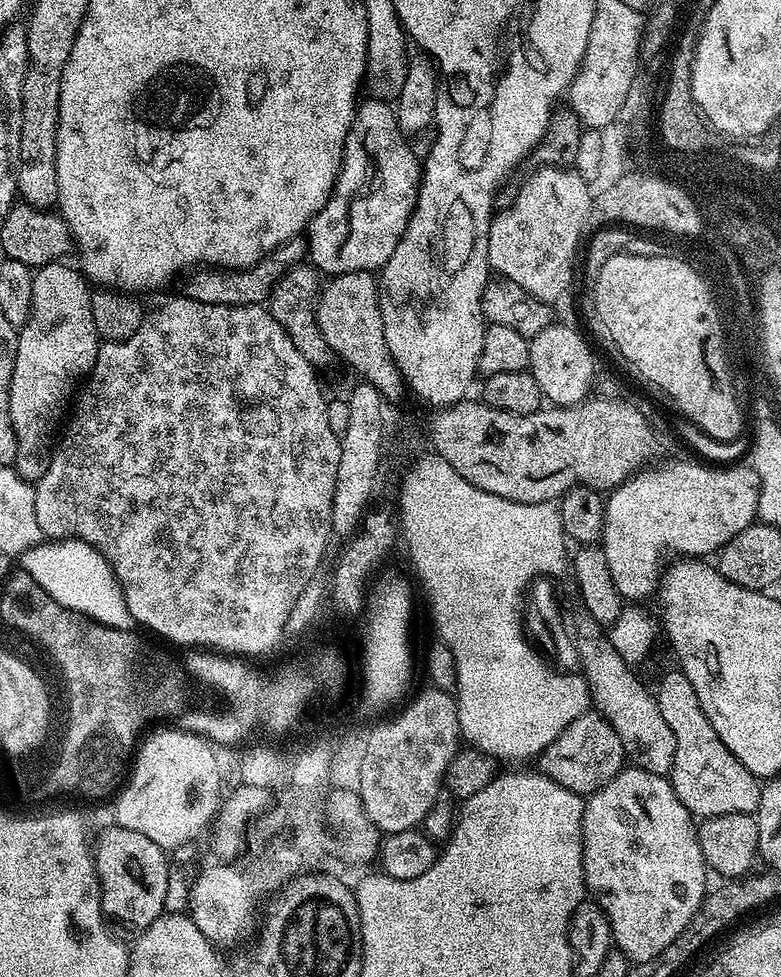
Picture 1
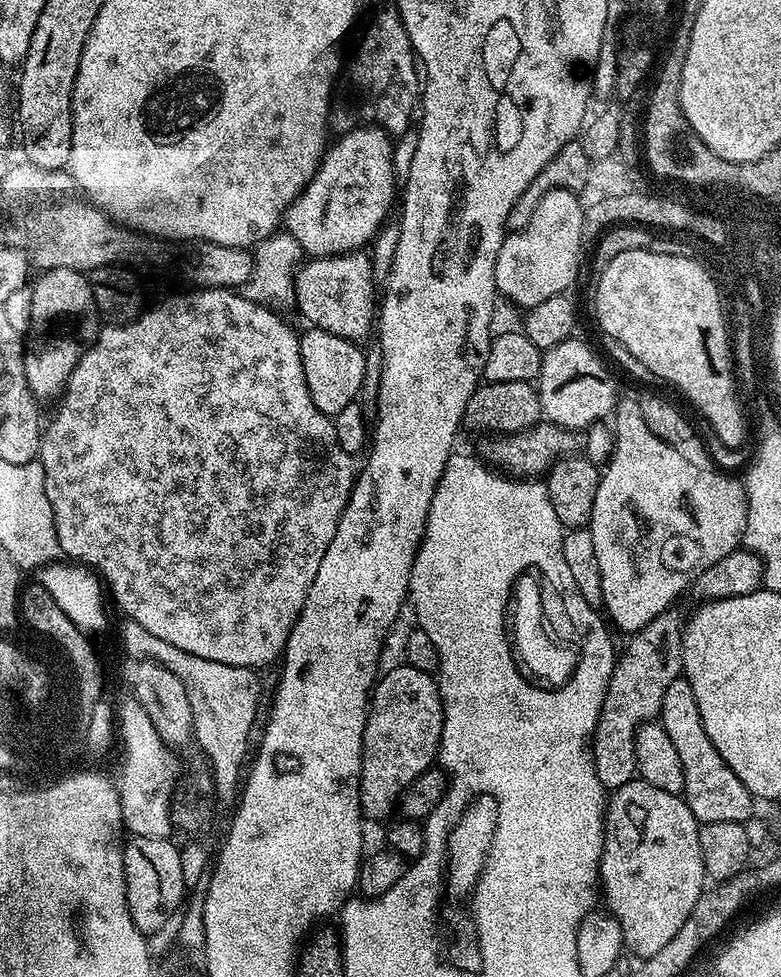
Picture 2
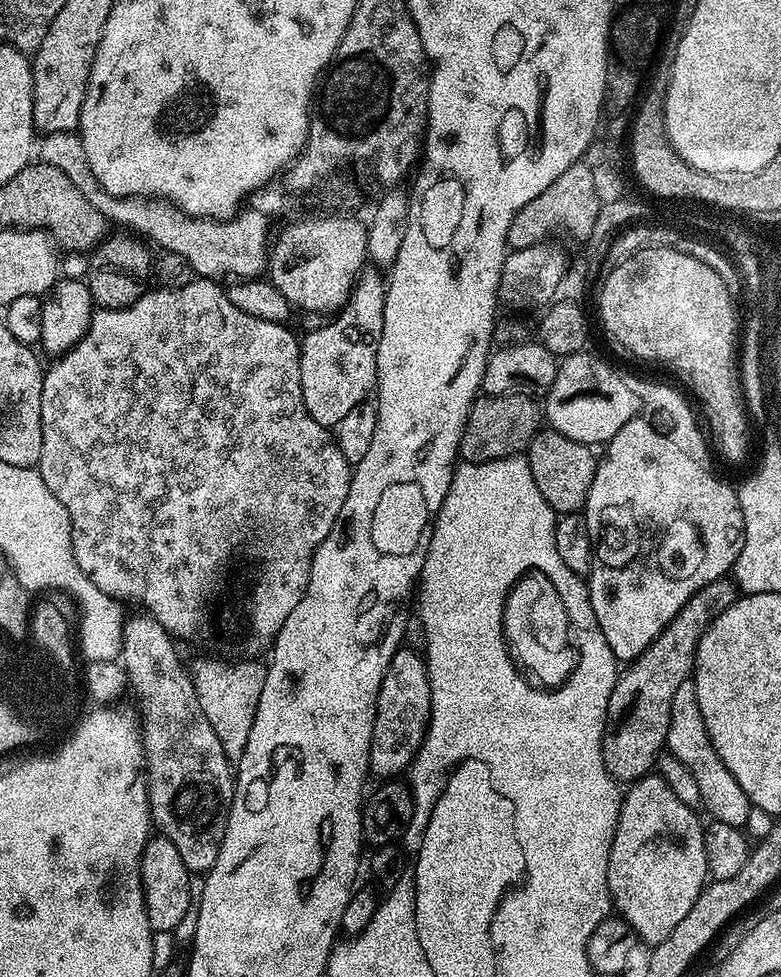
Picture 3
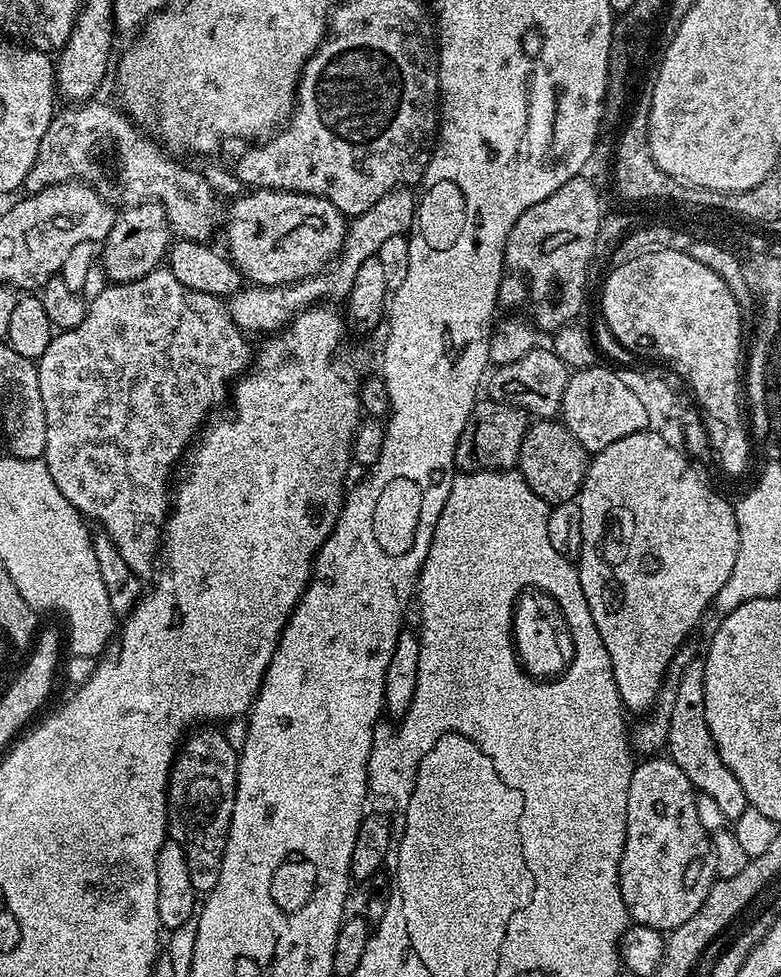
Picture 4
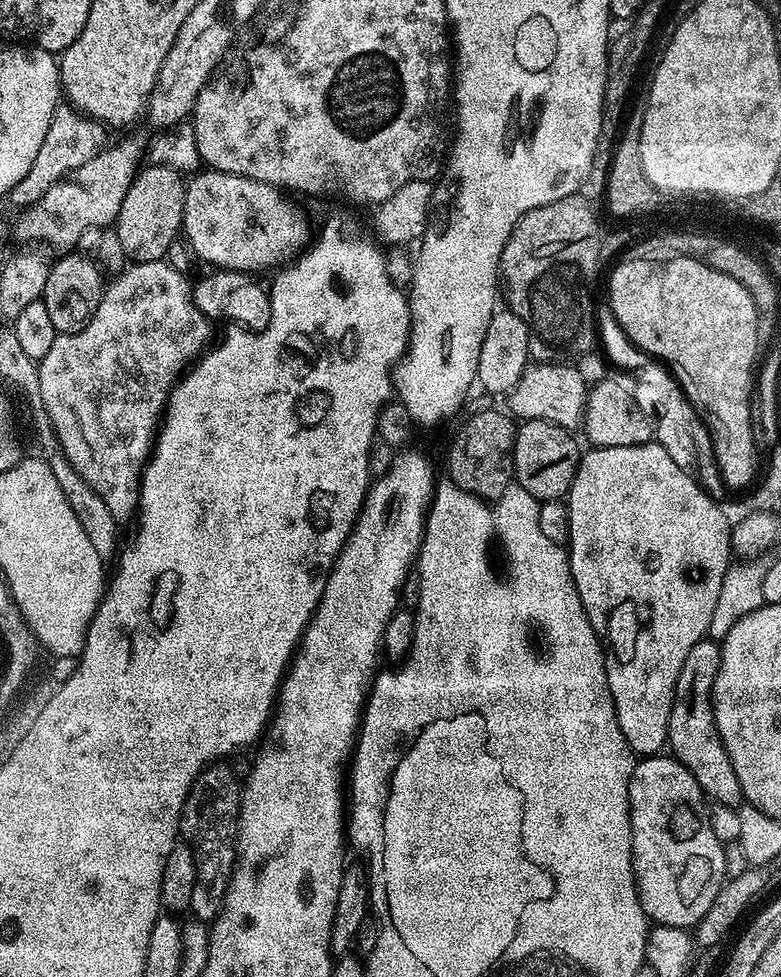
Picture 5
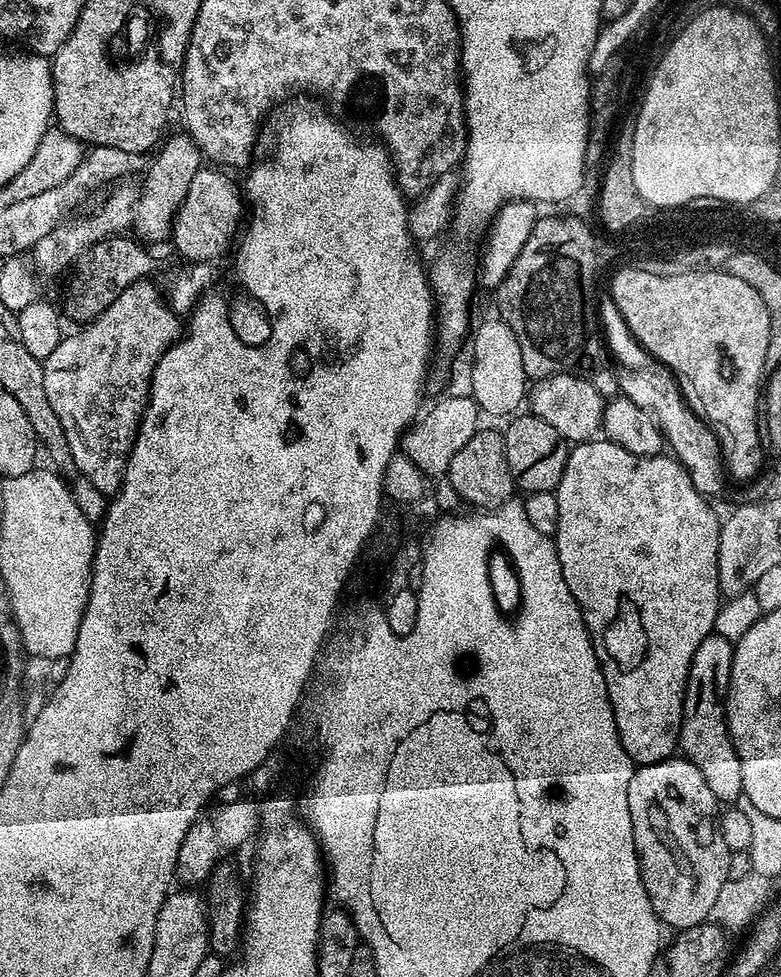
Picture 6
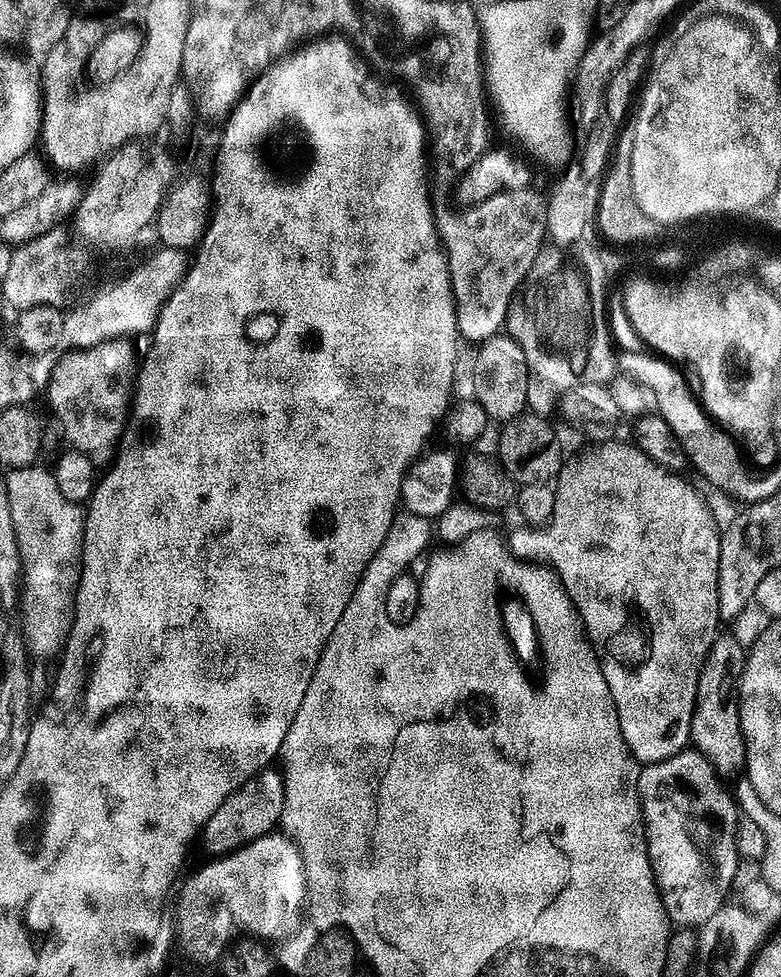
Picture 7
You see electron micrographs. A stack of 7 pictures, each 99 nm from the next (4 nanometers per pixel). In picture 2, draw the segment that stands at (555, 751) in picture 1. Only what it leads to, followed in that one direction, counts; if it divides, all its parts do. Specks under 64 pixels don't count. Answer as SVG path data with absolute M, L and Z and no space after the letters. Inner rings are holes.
M676 610L658 614L658 618L651 620L645 628L631 633L629 640L632 641L619 653L590 741L596 777L605 790L626 786L637 775L634 750L636 732L643 724L659 717L666 686L681 679L685 623L685 617L680 617Z

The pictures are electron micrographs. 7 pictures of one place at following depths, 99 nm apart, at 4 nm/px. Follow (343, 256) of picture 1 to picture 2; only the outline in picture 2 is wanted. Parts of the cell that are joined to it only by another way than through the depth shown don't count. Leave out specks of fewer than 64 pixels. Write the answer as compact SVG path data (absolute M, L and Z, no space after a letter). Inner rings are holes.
M364 125L343 133L327 149L319 170L310 183L288 207L283 218L285 231L302 246L309 257L337 256L343 252L359 251L369 245L387 221L387 214L398 194L398 183L393 170L393 139L376 125Z

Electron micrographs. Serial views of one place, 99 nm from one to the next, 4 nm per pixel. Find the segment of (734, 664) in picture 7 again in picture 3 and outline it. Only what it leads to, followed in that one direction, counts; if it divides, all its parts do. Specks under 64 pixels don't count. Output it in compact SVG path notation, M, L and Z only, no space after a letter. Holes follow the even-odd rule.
M689 678L678 686L674 693L674 702L670 702L670 730L668 731L667 751L698 782L698 794L703 811L708 811L711 819L718 823L729 823L743 829L747 822L747 815L753 808L746 798L746 790L738 786L738 778L726 770L722 758L718 758L718 750L714 750L714 742L710 742L710 734L706 734L706 722L702 722L702 710L698 707L698 690Z

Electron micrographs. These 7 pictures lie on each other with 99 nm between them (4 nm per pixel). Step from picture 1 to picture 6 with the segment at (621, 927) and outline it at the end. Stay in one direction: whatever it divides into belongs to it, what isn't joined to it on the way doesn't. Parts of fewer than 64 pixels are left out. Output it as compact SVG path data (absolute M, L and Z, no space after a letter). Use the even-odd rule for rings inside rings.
M669 758L657 764L641 764L633 771L630 778L628 801L630 802L630 822L634 826L634 846L640 859L642 882L646 886L646 894L650 898L650 906L654 906L654 914L659 918L661 925L668 927L669 924L672 930L693 928L705 923L714 910L714 901L718 899L718 890L722 890L722 886L728 881L727 870L730 855L726 842L722 842L722 834L718 823L718 801L714 798L714 794L710 794L710 786L706 786L706 778L702 778L701 772L698 771L698 766L694 766L683 758Z

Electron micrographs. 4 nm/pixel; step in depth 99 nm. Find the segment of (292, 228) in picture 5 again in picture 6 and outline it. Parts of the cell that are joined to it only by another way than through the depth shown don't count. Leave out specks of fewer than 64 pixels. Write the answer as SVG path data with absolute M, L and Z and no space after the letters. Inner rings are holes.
M202 166L198 174L194 174L194 182L190 182L190 190L186 190L186 198L172 222L170 244L190 260L189 262L216 262L228 247L233 247L246 216L245 201L238 184L230 177L215 172L220 171L215 167L208 167L212 166Z

